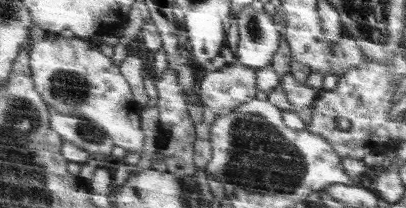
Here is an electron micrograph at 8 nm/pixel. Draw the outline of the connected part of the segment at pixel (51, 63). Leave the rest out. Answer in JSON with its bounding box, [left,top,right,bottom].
[31,34,144,154]

